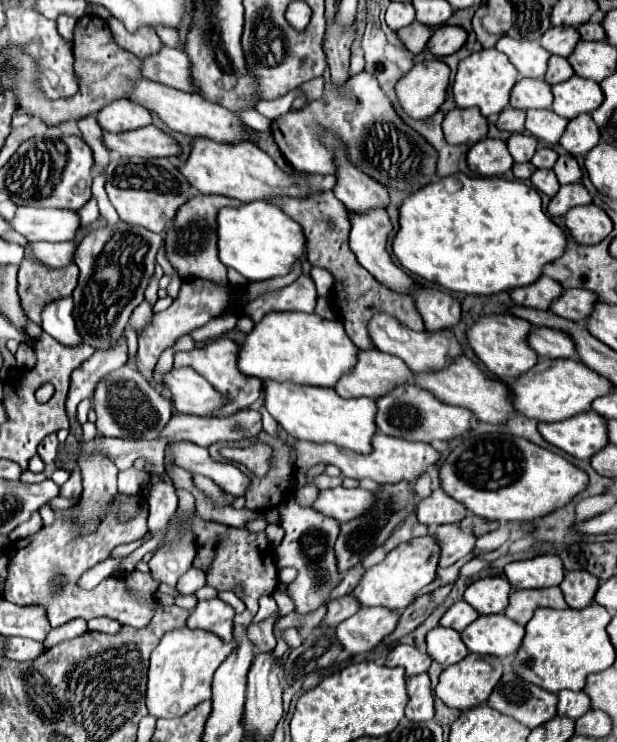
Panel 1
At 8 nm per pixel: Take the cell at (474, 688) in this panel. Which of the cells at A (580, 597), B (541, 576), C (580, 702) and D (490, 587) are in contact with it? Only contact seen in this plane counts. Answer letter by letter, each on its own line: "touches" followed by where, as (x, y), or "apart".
A: apart
B: apart
C: apart
D: apart

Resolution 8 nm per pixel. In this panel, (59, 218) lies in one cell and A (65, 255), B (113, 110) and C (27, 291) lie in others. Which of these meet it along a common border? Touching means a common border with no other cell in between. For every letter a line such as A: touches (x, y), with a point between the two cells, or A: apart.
A: touches (51, 241)
B: apart
C: apart

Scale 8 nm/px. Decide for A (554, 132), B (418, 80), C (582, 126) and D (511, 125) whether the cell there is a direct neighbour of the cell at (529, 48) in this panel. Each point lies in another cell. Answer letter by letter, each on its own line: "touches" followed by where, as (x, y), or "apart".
A: apart
B: apart
C: apart
D: apart

